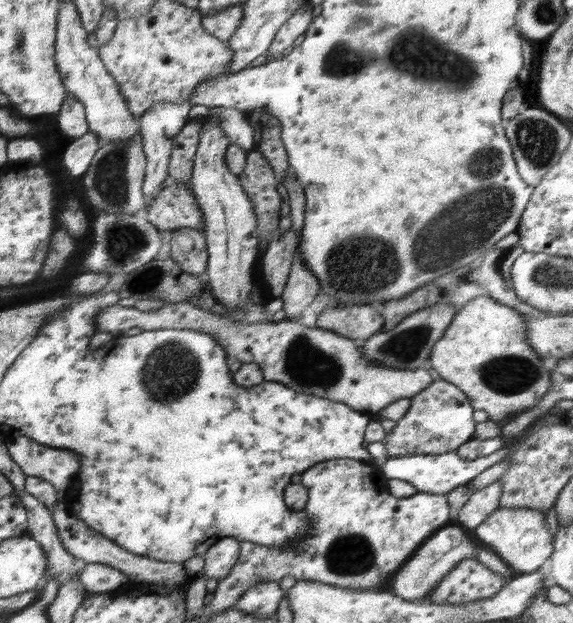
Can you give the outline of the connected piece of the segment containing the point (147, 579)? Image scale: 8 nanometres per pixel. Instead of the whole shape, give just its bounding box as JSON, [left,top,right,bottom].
[53,501,196,590]

